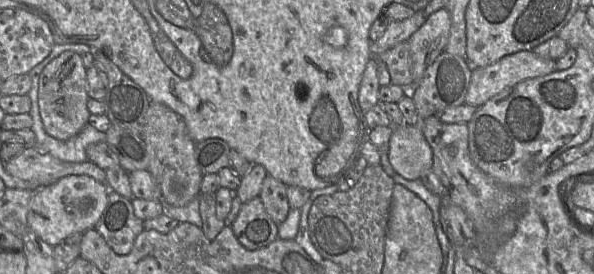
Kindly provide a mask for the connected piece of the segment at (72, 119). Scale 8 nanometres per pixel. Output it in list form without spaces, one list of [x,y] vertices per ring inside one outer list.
[[[65,51],[48,63],[41,72],[38,85],[38,106],[45,131],[59,140],[69,140],[88,124],[86,67],[82,57]]]

